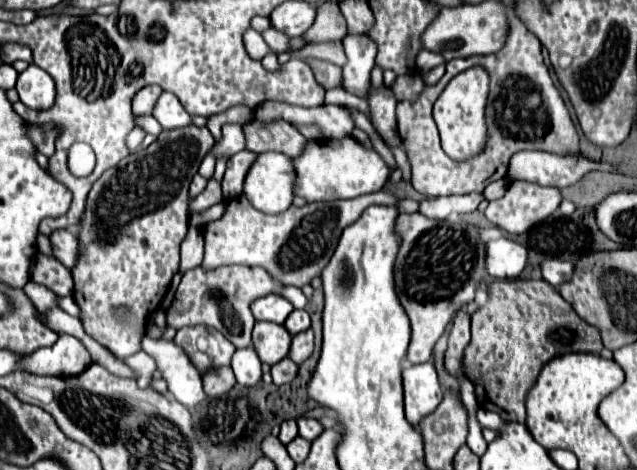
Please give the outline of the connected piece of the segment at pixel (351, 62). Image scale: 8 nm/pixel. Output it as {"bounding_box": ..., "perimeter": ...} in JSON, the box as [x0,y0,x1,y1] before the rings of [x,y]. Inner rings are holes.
{"bounding_box":[343,36,377,98],"perimeter":[[[345,36],[343,40],[347,64],[343,66],[343,88],[365,98],[369,90],[369,74],[375,66],[377,44],[369,36]]]}

